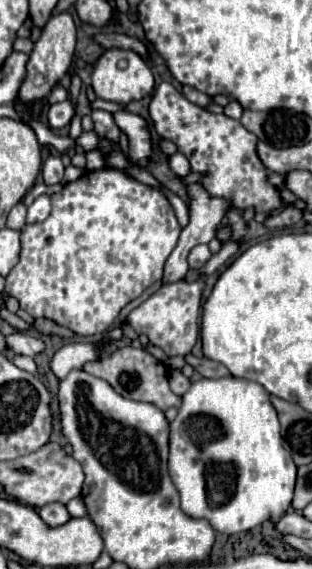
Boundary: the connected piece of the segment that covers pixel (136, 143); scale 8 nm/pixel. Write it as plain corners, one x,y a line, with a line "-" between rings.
115,112
113,114
115,124
121,128
123,134
127,134
129,138
129,156
133,162
145,166
149,152
151,152
151,138
149,138
149,128
147,122
137,116
137,114
129,114
129,112

